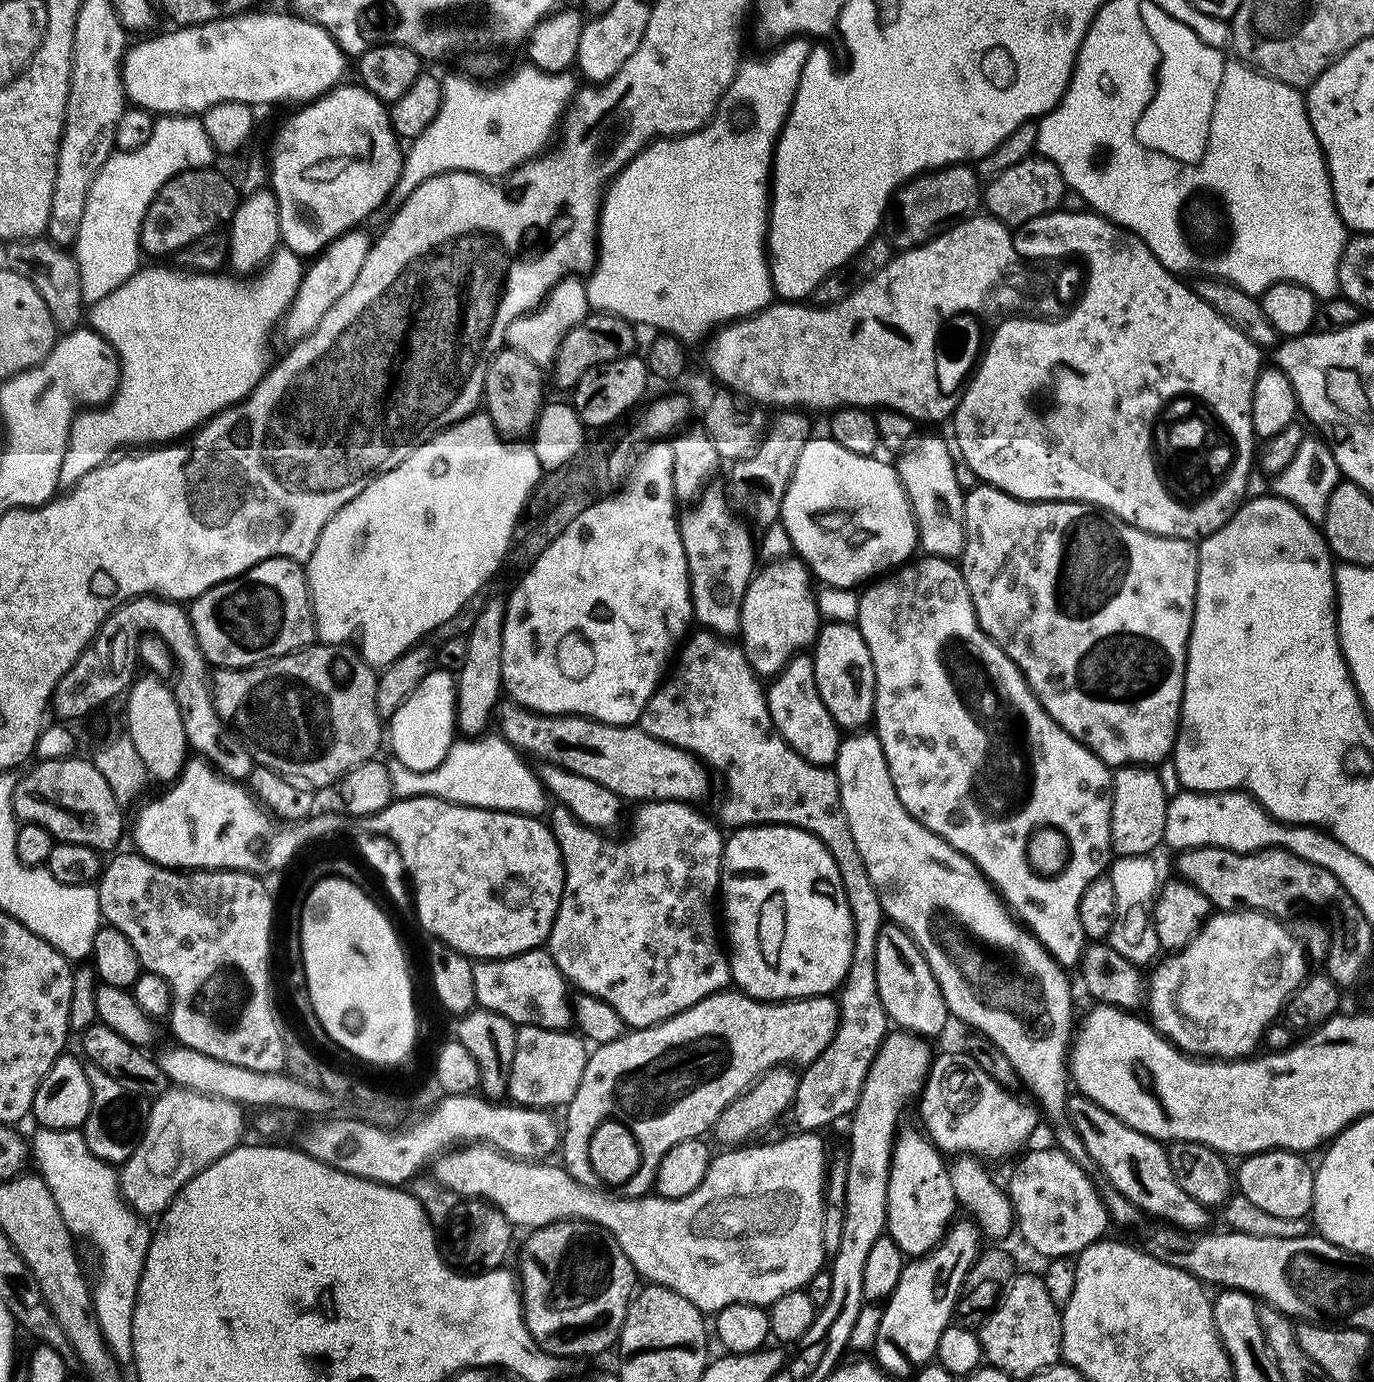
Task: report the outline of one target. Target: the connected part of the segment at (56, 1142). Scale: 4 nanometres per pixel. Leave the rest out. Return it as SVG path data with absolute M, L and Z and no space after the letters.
M37 1127L35 1131L32 1140L30 1138L30 1154L38 1166L39 1175L50 1187L51 1197L58 1206L63 1222L73 1237L81 1241L86 1240L98 1253L99 1270L96 1280L94 1276L93 1300L95 1313L98 1314L98 1326L102 1326L102 1338L106 1338L106 1346L121 1366L131 1365L134 1354L134 1310L137 1290L141 1284L146 1254L149 1253L153 1227L125 1203L120 1193L119 1171L113 1165L91 1154L81 1129Z

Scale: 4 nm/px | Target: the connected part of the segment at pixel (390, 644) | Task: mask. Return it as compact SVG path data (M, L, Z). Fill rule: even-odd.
M473 414L458 421L457 424L451 424L443 432L437 432L431 440L418 446L414 454L406 458L406 462L394 466L394 470L371 477L366 490L362 490L362 494L346 502L346 506L342 506L342 510L335 512L330 522L326 522L314 546L314 554L306 562L308 593L312 595L312 614L316 617L317 637L326 644L351 642L364 657L365 662L377 670L404 655L408 649L415 648L425 639L424 635L427 632L435 633L437 628L442 626L442 622L454 618L454 614L461 610L466 600L497 575L496 571L499 570L504 555L507 557L513 547L512 535L516 532L516 523L519 522L520 515L524 512L524 503L527 502L528 495L535 490L540 475L542 469L531 443L509 442L500 435L500 431L495 428L488 415Z

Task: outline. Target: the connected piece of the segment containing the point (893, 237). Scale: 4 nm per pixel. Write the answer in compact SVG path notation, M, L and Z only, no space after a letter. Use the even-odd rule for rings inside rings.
M950 164L946 168L921 172L896 189L886 216L886 238L896 250L917 248L919 244L940 236L969 216L977 215L981 208L982 181L975 167Z

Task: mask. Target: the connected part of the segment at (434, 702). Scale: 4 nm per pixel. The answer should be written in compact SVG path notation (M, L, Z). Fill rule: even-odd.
M441 668L433 669L410 694L410 698L389 717L386 736L393 759L416 773L432 772L445 760L453 746L456 738L455 716L455 675Z

